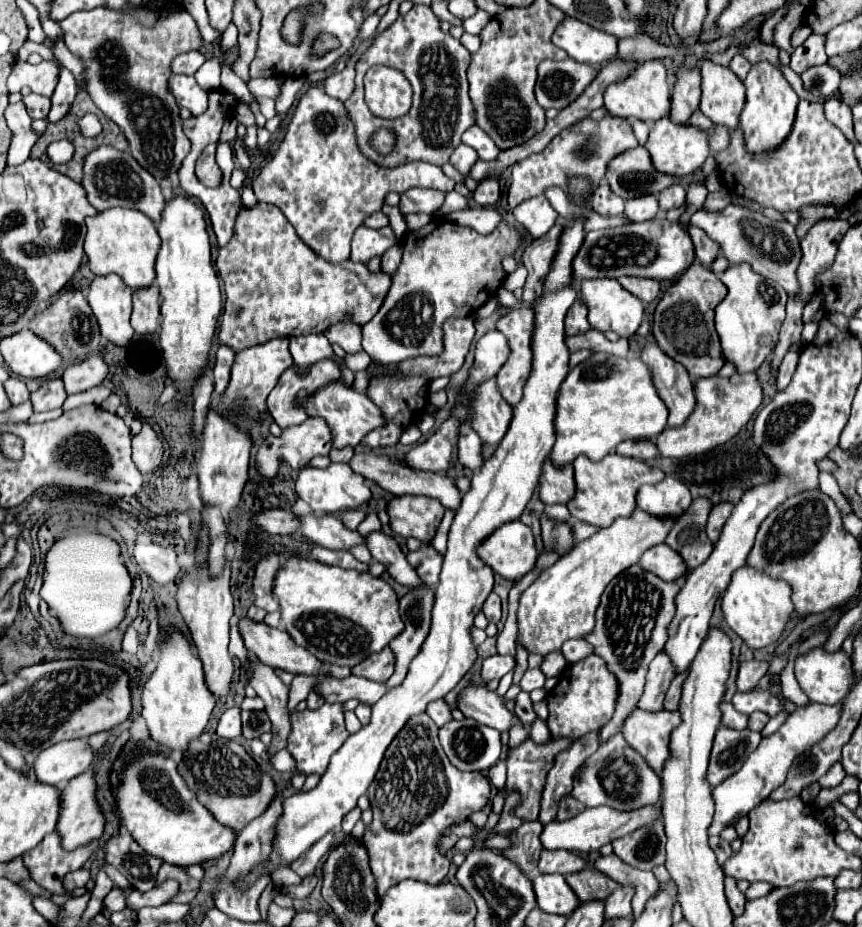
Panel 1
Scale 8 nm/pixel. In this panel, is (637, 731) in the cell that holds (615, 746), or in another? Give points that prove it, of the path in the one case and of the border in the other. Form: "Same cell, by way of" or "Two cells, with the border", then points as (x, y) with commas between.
Two cells, with the border (621, 732), (626, 743), (636, 753), (639, 753), (644, 758), (644, 761), (656, 772), (656, 775), (661, 778)

